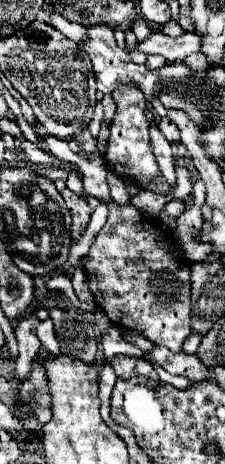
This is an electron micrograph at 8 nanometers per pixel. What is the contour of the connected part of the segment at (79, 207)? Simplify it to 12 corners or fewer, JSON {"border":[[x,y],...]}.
{"border":[[69,188],[61,196],[71,212],[71,240],[85,232],[93,208]]}

